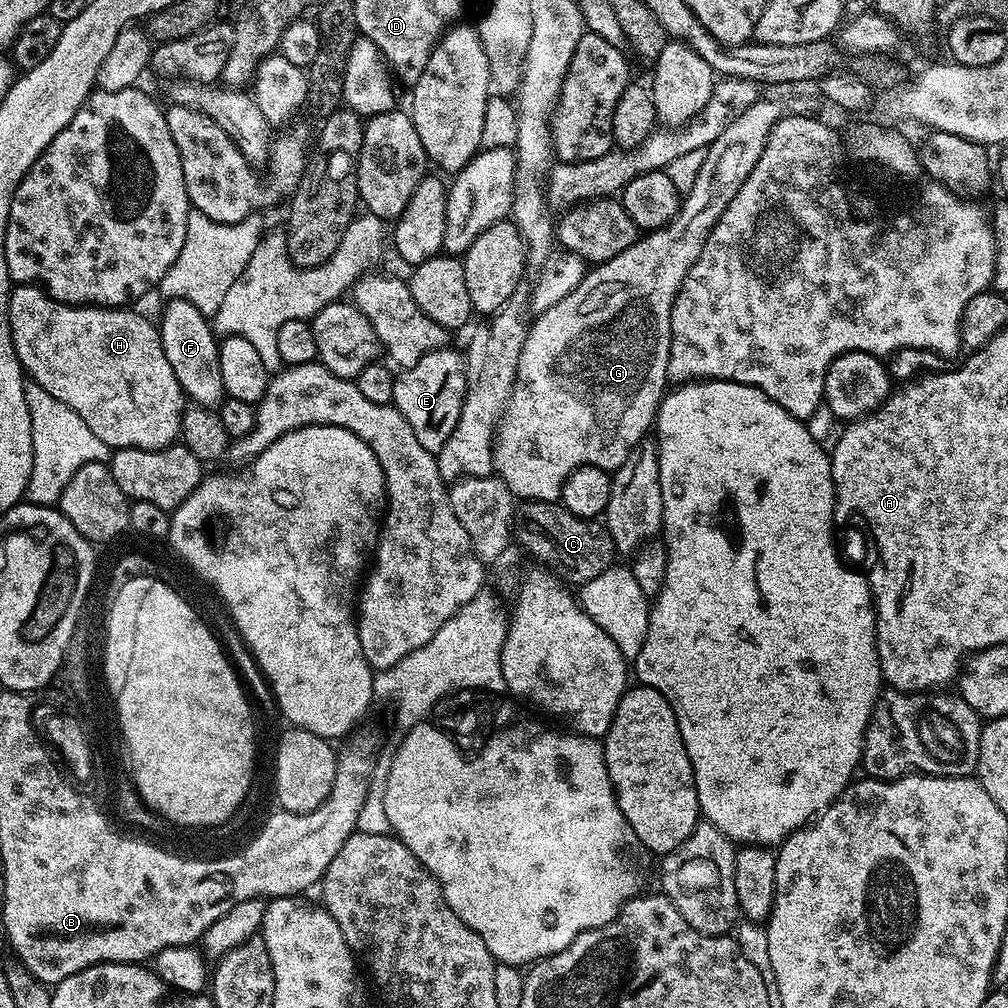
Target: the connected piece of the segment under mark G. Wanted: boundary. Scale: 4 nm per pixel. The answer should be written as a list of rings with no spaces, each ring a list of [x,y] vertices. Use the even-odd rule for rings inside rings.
[[[800,96],[790,97],[785,104],[780,100],[761,98],[754,102],[754,106],[750,106],[750,110],[735,116],[730,122],[730,126],[726,126],[726,130],[722,130],[722,134],[718,134],[718,138],[714,138],[712,145],[703,153],[702,159],[699,161],[699,167],[696,170],[694,184],[688,192],[683,193],[680,210],[676,213],[675,218],[670,223],[665,224],[663,228],[653,228],[647,234],[641,235],[629,248],[622,250],[622,254],[618,254],[613,260],[607,260],[604,264],[589,267],[585,271],[582,282],[578,282],[578,290],[570,290],[570,294],[566,294],[566,298],[562,298],[562,302],[550,306],[550,310],[539,313],[531,321],[528,337],[522,346],[522,354],[518,358],[518,374],[512,387],[512,396],[508,400],[508,410],[504,413],[502,427],[499,429],[498,439],[494,445],[495,475],[503,480],[508,489],[512,491],[513,497],[519,498],[521,501],[559,501],[560,491],[564,489],[566,478],[574,469],[589,464],[590,466],[598,466],[609,474],[615,473],[616,469],[622,466],[622,462],[626,462],[628,455],[636,449],[637,444],[647,437],[644,435],[647,432],[649,435],[656,419],[656,409],[660,407],[660,402],[664,399],[666,389],[670,384],[668,379],[668,359],[670,358],[670,338],[672,337],[670,314],[678,290],[682,286],[686,274],[694,266],[694,262],[698,262],[704,244],[714,230],[718,218],[722,218],[726,206],[730,206],[730,202],[734,202],[734,194],[738,194],[738,190],[742,190],[742,182],[746,182],[746,178],[750,178],[750,170],[754,170],[754,166],[758,166],[758,158],[762,158],[762,150],[766,146],[766,142],[776,124],[783,119],[786,113],[799,113],[803,109],[800,108],[803,104],[804,100]]]

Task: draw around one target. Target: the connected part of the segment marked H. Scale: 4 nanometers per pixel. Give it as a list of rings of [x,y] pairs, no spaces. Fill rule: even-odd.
[[[16,284],[8,294],[8,325],[14,342],[16,356],[20,367],[30,377],[31,383],[42,386],[46,394],[54,394],[58,402],[66,402],[66,406],[74,410],[90,430],[94,432],[111,450],[117,448],[166,448],[180,435],[180,419],[186,407],[184,391],[178,386],[178,378],[174,378],[174,370],[170,370],[170,362],[166,362],[166,354],[162,350],[160,330],[144,316],[139,316],[128,306],[85,306],[82,304],[64,304],[48,295],[43,287],[36,284]]]

